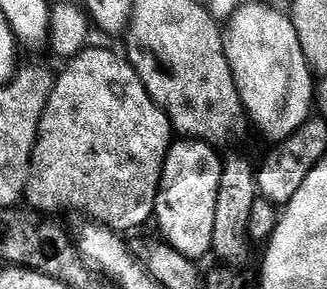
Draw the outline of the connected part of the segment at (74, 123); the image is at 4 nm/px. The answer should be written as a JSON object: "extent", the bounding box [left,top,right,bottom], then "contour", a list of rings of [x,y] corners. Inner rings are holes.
{"extent":[25,48,172,232],"contour":[[[86,48],[81,53],[69,59],[70,67],[61,75],[57,75],[54,90],[51,92],[46,111],[43,112],[39,124],[36,145],[33,147],[33,166],[30,172],[30,181],[26,186],[25,201],[35,211],[51,212],[50,210],[75,210],[78,214],[87,214],[91,223],[105,226],[115,232],[127,232],[126,230],[138,230],[147,221],[154,217],[154,205],[158,199],[158,189],[162,179],[162,169],[166,163],[166,154],[172,145],[172,127],[170,117],[152,100],[152,96],[144,88],[142,78],[134,71],[125,57],[113,54],[110,50],[92,50]]]}

